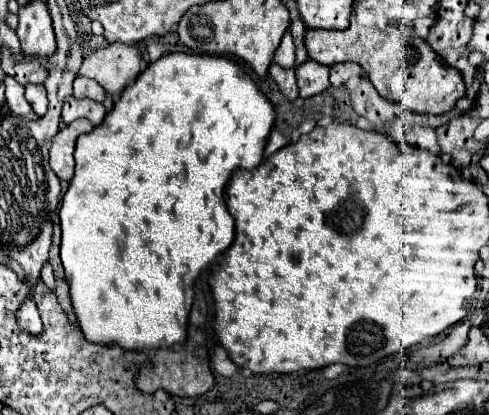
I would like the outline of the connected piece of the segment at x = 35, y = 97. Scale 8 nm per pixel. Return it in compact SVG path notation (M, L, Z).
M39 83L39 85L27 85L27 87L25 87L25 97L27 97L27 101L29 101L31 107L33 107L33 111L35 111L39 117L43 117L43 115L47 113L49 101L47 101L47 91L43 89L43 83Z

